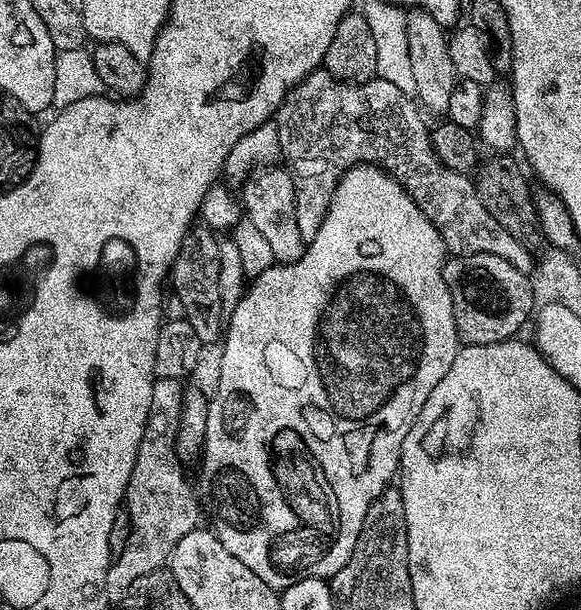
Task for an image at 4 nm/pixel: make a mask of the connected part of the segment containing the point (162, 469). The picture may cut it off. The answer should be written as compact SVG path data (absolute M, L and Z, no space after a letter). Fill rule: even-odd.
M158 378L151 388L151 408L147 412L147 424L145 425L145 435L139 444L139 452L135 460L135 468L131 472L131 480L125 489L124 509L129 511L129 535L127 536L127 548L116 555L109 563L109 571L105 577L104 593L113 594L116 590L124 591L141 574L146 574L158 569L163 560L168 559L169 554L187 536L187 532L198 529L197 506L199 510L199 498L195 493L195 486L189 483L189 478L185 475L186 467L176 454L177 429L180 426L181 405L184 400L186 387L182 379Z

